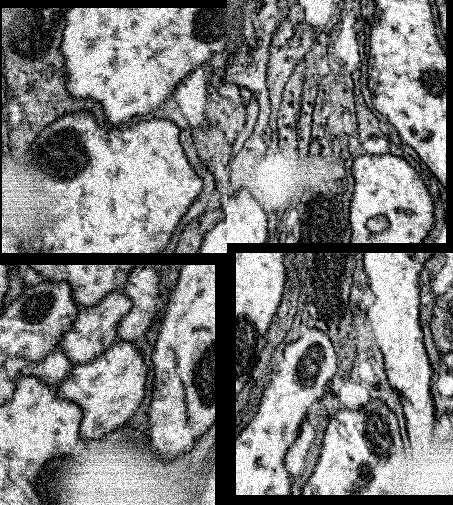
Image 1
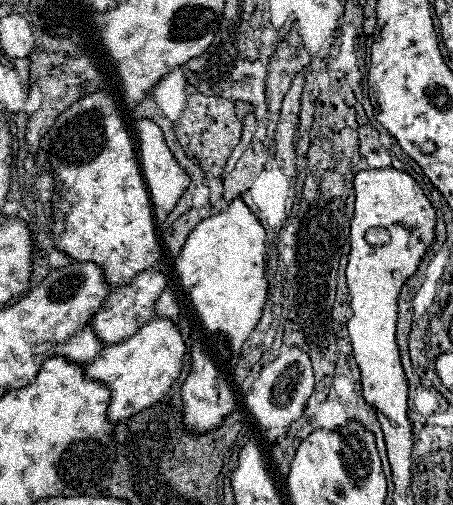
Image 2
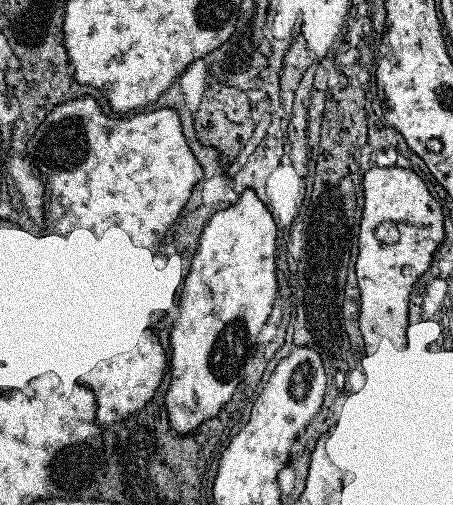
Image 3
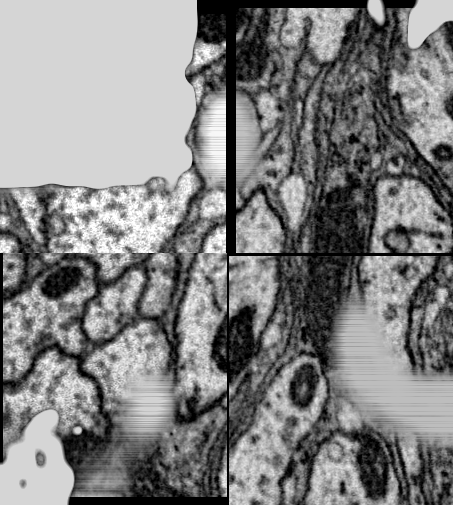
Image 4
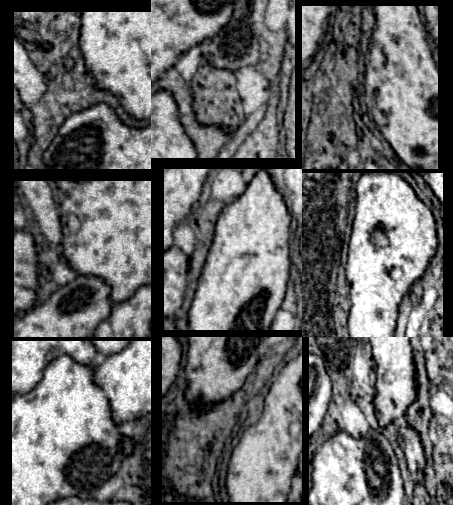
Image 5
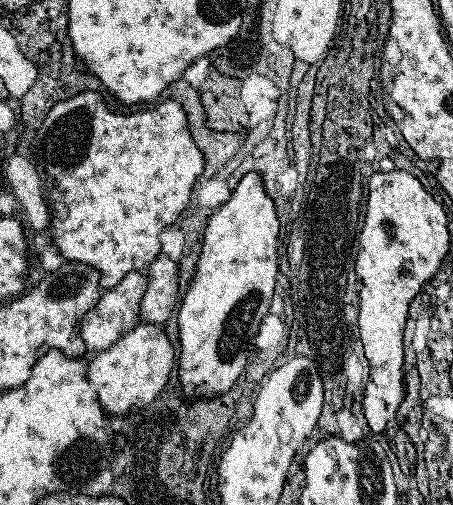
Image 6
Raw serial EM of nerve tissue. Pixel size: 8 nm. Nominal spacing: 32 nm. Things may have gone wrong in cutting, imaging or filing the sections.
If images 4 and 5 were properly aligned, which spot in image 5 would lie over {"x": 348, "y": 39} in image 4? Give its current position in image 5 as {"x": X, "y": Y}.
{"x": 324, "y": 38}

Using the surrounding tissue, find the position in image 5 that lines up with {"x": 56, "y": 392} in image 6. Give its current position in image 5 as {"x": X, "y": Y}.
{"x": 67, "y": 395}

